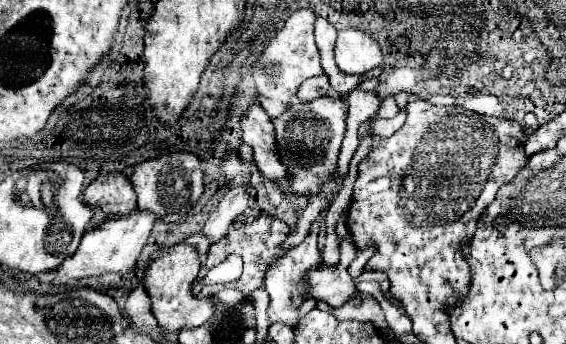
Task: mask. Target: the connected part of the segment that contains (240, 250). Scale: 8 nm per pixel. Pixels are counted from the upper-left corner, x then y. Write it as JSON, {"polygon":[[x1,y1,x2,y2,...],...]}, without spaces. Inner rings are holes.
{"polygon":[[257,217,255,221,251,223,243,223,241,229,229,229,229,233,219,239,219,243,213,243,209,247,209,253,207,253,207,261,205,265,207,267,213,267,217,263,221,263,225,259,225,255,229,253,237,253,243,257,243,275,239,277,237,283,229,285,233,289,239,289,243,291,245,295,249,295,253,289,257,287,263,287,263,277,265,277,265,269,267,265,275,259,275,257,281,257,283,255,283,249,281,249,281,243,285,241,289,233,289,227,277,219,277,217]]}

